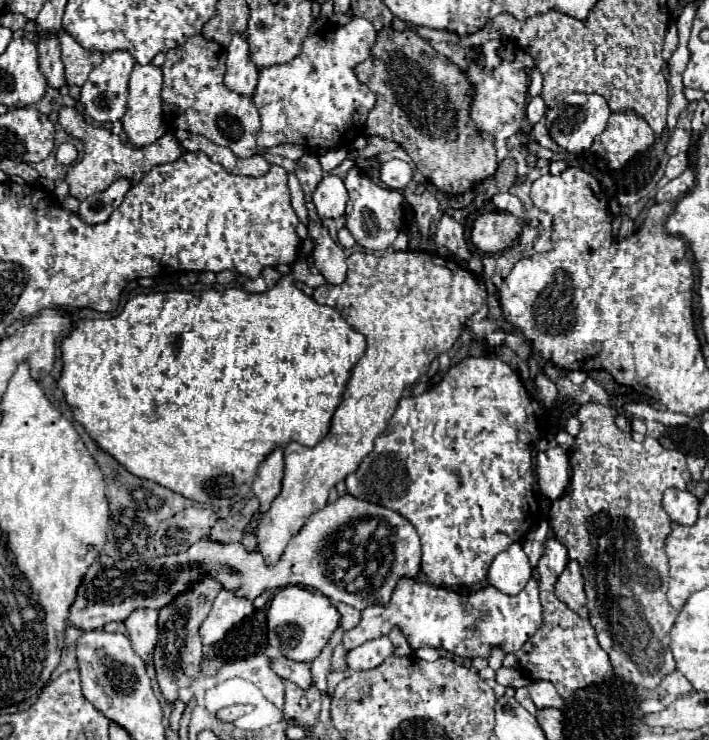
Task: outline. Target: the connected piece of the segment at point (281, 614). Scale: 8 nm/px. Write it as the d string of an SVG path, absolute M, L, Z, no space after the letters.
M286 586L276 590L276 596L268 606L268 644L290 660L312 662L328 644L338 624L340 614L324 594L302 586Z

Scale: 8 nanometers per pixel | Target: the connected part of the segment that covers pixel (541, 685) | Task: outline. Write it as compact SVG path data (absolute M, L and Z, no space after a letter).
M534 680L534 682L530 682L526 688L528 688L530 698L532 698L532 702L536 704L538 710L542 710L542 708L564 708L564 702L562 702L562 698L558 696L558 692L556 692L556 688L552 686L552 682Z

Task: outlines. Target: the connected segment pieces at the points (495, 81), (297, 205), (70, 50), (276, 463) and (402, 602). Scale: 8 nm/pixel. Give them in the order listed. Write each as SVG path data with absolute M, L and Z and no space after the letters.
M519 50L514 61L504 60L498 68L488 70L486 66L472 64L466 70L466 78L474 90L470 98L470 118L478 126L478 130L492 134L496 140L506 140L520 132L520 126L526 115L528 74L527 67L534 67L534 61L529 54Z
M294 174L288 176L288 188L290 188L290 200L292 200L294 212L298 214L298 218L300 218L302 224L308 224L308 210L304 206L304 194L302 194L300 184L298 184L298 180L296 180Z
M62 32L58 36L62 48L62 62L66 68L66 84L68 86L82 86L88 80L90 70L94 68L92 58L94 52L84 50L70 34Z
M278 446L258 466L256 480L252 484L252 490L260 500L260 510L268 510L270 502L276 498L276 494L280 494L282 478L284 478L284 458L282 448Z
M400 578L386 606L374 604L360 612L358 626L344 632L344 648L352 650L368 640L386 636L392 626L398 626L414 650L432 646L444 648L446 652L452 652L460 658L488 658L492 648L502 648L506 654L518 652L542 624L542 606L538 600L536 578L530 578L524 590L516 596L502 594L494 586L486 586L470 594L452 592L442 596L440 592L444 590L448 588L418 582L416 578Z

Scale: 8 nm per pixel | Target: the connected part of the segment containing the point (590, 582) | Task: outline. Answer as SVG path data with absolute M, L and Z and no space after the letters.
M586 402L580 406L580 410L576 412L576 418L580 420L580 432L578 432L578 440L572 444L570 448L570 466L572 466L572 478L570 478L570 486L566 490L564 496L560 496L558 500L552 502L552 508L550 508L550 526L556 534L556 538L568 548L568 556L572 560L576 560L580 564L580 572L584 576L584 586L586 586L586 598L588 598L588 612L590 612L590 622L598 634L598 642L600 646L608 652L610 656L610 662L614 666L614 674L618 678L622 678L624 682L628 684L634 684L634 686L640 686L644 690L656 690L662 682L664 676L668 676L670 672L676 670L676 664L674 664L674 656L672 656L672 650L670 650L670 638L666 638L678 618L678 612L672 610L672 606L668 606L668 600L666 600L666 590L668 590L668 558L664 554L664 538L668 536L668 530L670 530L670 518L668 514L664 512L662 508L662 494L666 488L680 488L684 490L686 484L690 482L690 472L686 468L686 458L684 454L680 454L678 450L668 450L664 448L656 438L646 438L642 444L634 442L630 434L622 432L618 426L616 426L615 417L619 412L623 411L635 411L639 413L639 417L643 417L645 420L654 421L673 421L673 425L687 425L693 421L692 418L684 414L678 414L670 411L660 411L651 407L644 402L629 402L621 408L613 408L608 406L602 406L598 402Z

